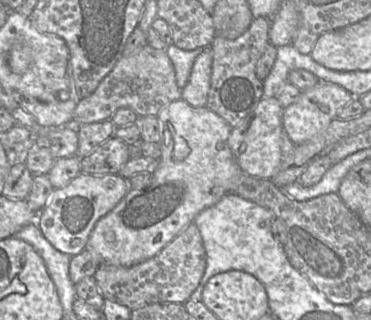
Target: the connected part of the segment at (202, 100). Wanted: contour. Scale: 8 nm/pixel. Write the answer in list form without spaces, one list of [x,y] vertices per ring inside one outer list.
[[[209,46],[196,57],[187,84],[181,89],[181,99],[193,107],[204,107],[207,104],[212,62],[213,54]]]

